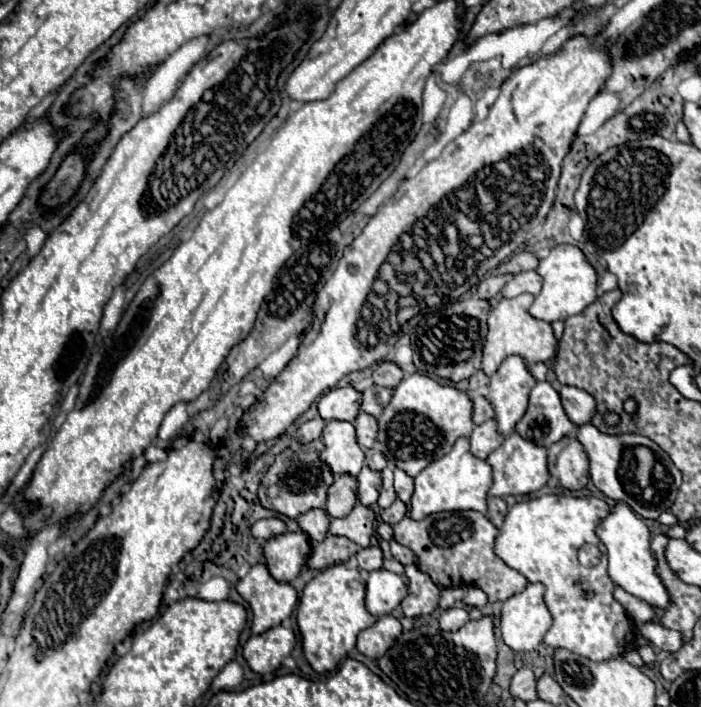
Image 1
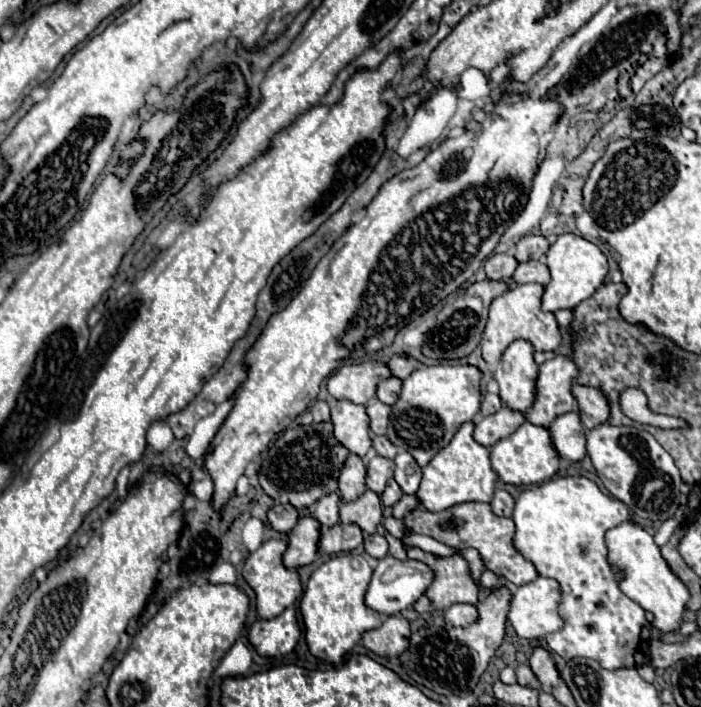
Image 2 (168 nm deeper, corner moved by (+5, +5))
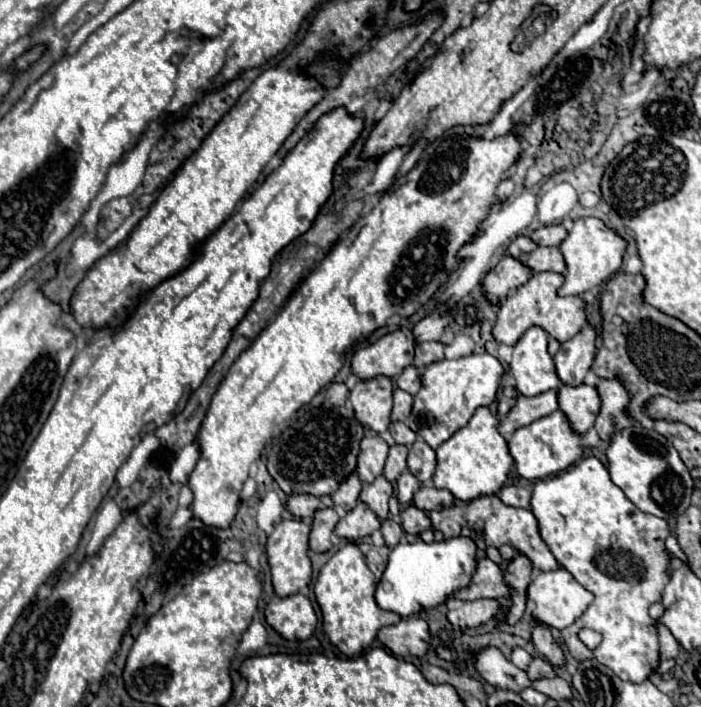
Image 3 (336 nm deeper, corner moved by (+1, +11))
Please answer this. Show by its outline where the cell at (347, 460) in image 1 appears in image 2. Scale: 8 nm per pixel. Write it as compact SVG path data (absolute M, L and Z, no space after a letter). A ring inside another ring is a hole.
M337 402L331 406L331 422L339 444L345 446L351 454L363 458L371 448L365 406L355 406L353 402Z

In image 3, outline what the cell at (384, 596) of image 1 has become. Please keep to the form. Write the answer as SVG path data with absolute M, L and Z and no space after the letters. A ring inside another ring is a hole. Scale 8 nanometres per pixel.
M455 536L441 542L423 542L417 540L413 544L401 542L391 554L383 578L377 586L377 604L383 610L391 610L401 618L413 616L419 610L431 610L445 604L459 588L469 586L471 576L477 568L475 542L465 536Z

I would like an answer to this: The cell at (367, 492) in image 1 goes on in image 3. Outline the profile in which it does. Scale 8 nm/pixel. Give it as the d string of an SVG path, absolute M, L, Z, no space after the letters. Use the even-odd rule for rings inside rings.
M391 446L389 448L389 456L387 456L387 462L385 462L383 474L393 484L401 476L401 472L407 468L407 452L409 452L407 446Z

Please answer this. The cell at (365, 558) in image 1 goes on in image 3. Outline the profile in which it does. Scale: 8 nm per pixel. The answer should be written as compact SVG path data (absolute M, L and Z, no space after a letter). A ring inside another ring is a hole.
M387 518L387 520L383 520L383 524L381 524L381 532L383 532L383 536L385 536L387 546L395 546L395 544L399 544L399 540L401 540L403 528L401 528L399 522Z

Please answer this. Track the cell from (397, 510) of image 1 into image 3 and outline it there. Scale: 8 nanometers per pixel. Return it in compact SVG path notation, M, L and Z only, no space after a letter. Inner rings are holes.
M423 486L415 498L413 498L413 504L417 508L423 508L425 512L431 512L431 510L441 510L441 508L447 508L447 506L453 506L455 498L451 492L447 490L437 490L437 488L427 488Z

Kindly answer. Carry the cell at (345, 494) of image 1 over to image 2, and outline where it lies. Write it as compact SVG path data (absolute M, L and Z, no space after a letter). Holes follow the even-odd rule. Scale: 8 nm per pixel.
M355 454L347 456L337 484L343 502L353 502L365 492L365 464L361 462L359 456Z

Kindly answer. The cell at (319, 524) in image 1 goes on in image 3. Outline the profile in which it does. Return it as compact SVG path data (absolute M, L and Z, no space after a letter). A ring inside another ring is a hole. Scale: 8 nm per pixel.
M353 472L353 474L339 486L339 490L337 490L335 494L331 494L331 496L333 496L333 500L335 500L337 506L343 506L345 510L351 510L351 508L357 504L357 500L359 500L361 488L363 488L363 484L361 484L357 472Z

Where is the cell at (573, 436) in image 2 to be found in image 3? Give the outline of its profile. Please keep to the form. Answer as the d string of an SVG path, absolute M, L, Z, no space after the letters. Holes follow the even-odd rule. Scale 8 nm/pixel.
M561 384L559 388L559 408L567 414L571 426L575 432L585 434L601 408L601 400L595 386L581 384L581 386L569 386Z

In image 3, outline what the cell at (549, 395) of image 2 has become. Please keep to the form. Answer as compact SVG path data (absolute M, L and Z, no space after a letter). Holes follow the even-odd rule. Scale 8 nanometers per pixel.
M585 324L579 334L561 344L559 352L553 358L561 382L583 384L583 378L589 372L595 358L595 340L597 340L595 326Z

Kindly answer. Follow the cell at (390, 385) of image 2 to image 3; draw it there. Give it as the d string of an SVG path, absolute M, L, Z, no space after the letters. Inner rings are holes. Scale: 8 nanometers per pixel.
M407 366L397 378L395 378L395 384L411 394L417 394L419 388L421 388L421 372L415 368L415 366Z

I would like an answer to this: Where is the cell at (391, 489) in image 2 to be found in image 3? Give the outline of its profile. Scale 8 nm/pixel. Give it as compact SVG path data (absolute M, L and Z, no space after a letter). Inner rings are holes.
M405 470L403 476L397 480L397 498L401 504L411 504L415 492L421 488L421 482L409 472Z

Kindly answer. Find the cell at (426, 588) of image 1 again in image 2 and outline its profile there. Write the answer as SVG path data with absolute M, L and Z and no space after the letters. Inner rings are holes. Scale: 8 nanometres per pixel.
M407 548L407 556L411 560L419 560L433 570L433 582L425 590L425 594L413 604L417 612L435 612L447 610L451 604L477 604L479 586L469 578L467 562L461 556L435 556L427 554L419 548Z

